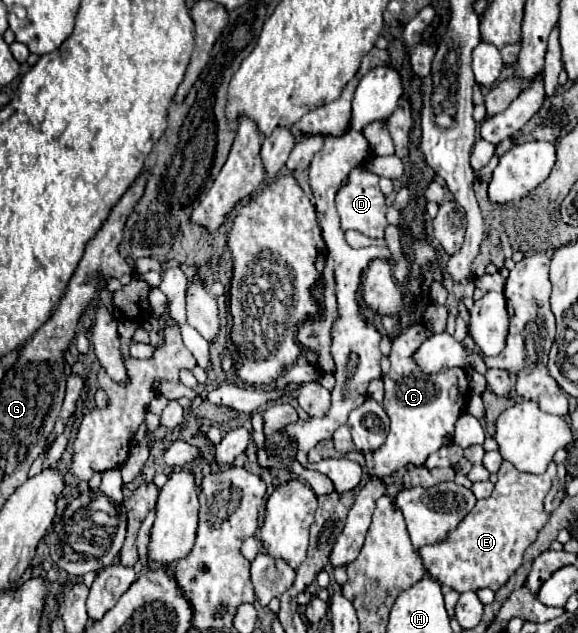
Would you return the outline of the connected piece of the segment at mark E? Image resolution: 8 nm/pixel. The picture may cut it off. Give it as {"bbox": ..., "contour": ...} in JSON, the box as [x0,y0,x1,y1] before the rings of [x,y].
{"bbox":[417,461,555,593],"contour":[[[503,461],[491,497],[477,501],[477,505],[457,525],[457,529],[449,531],[447,539],[417,549],[425,573],[441,585],[455,589],[457,593],[477,591],[483,587],[497,591],[503,587],[507,579],[519,569],[525,549],[537,539],[537,533],[549,519],[543,509],[543,499],[551,489],[555,473],[555,463],[549,463],[543,475],[529,475]]]}

